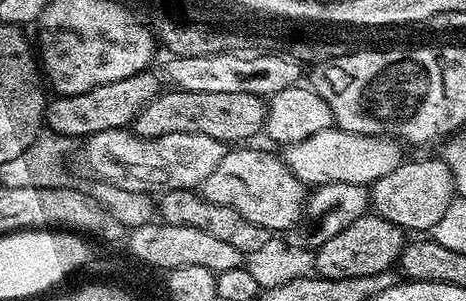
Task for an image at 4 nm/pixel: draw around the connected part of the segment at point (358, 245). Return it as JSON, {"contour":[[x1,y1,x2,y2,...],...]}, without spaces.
{"contour":[[365,215,357,219,357,223,349,223,345,231,333,235,333,239,329,239,314,250,314,272,325,279,353,279,385,273,396,264,404,244,404,230,389,223,387,219]]}

